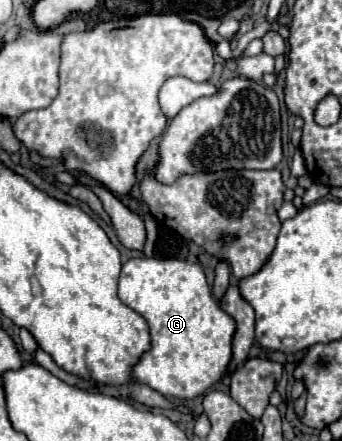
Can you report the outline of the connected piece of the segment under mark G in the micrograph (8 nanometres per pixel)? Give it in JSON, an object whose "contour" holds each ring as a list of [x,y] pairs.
{"contour":[[[132,258],[122,266],[118,296],[150,326],[152,350],[134,368],[138,382],[180,400],[202,396],[214,384],[230,384],[236,322],[212,296],[198,264],[178,258]]]}

